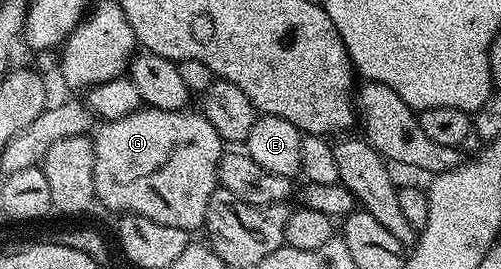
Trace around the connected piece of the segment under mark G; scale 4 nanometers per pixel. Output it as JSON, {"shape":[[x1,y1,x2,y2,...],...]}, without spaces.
{"shape":[[143,108,124,116,120,120,102,122,93,131,94,155,96,156,96,168,94,169,94,196,99,203,103,202,110,210,118,210,119,215,139,214,148,220,156,220,156,224,168,224,168,228,180,228,187,232,194,232,194,229,205,227,206,213,208,212,208,200,220,186,220,167,224,153,224,143,221,136,208,124,208,120,201,112,193,109,184,110,155,110,153,108]]}

